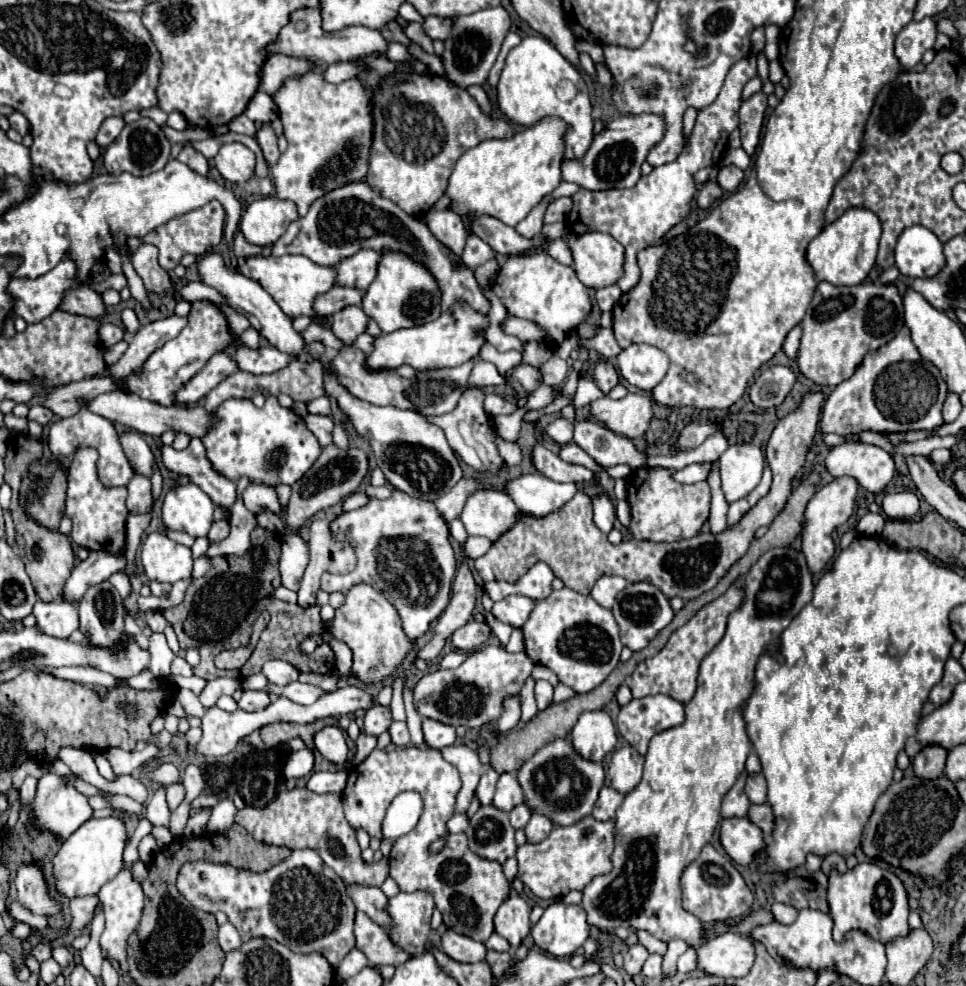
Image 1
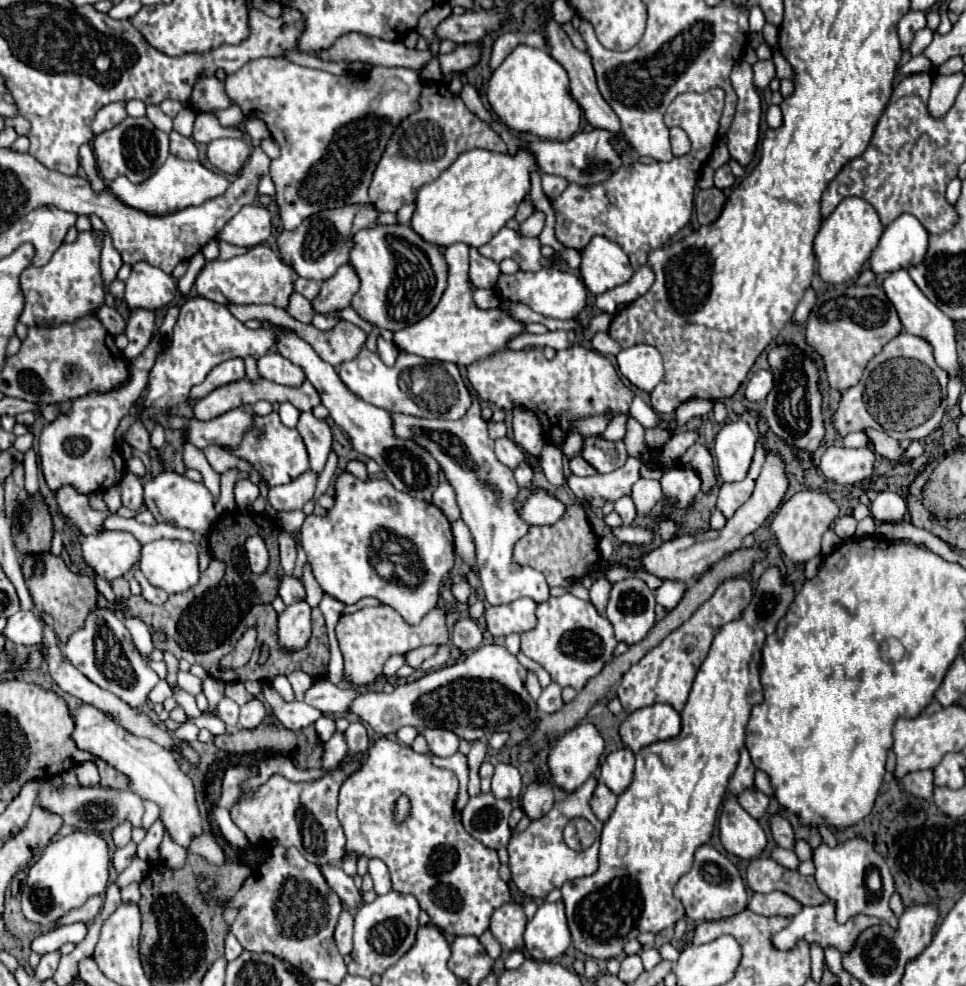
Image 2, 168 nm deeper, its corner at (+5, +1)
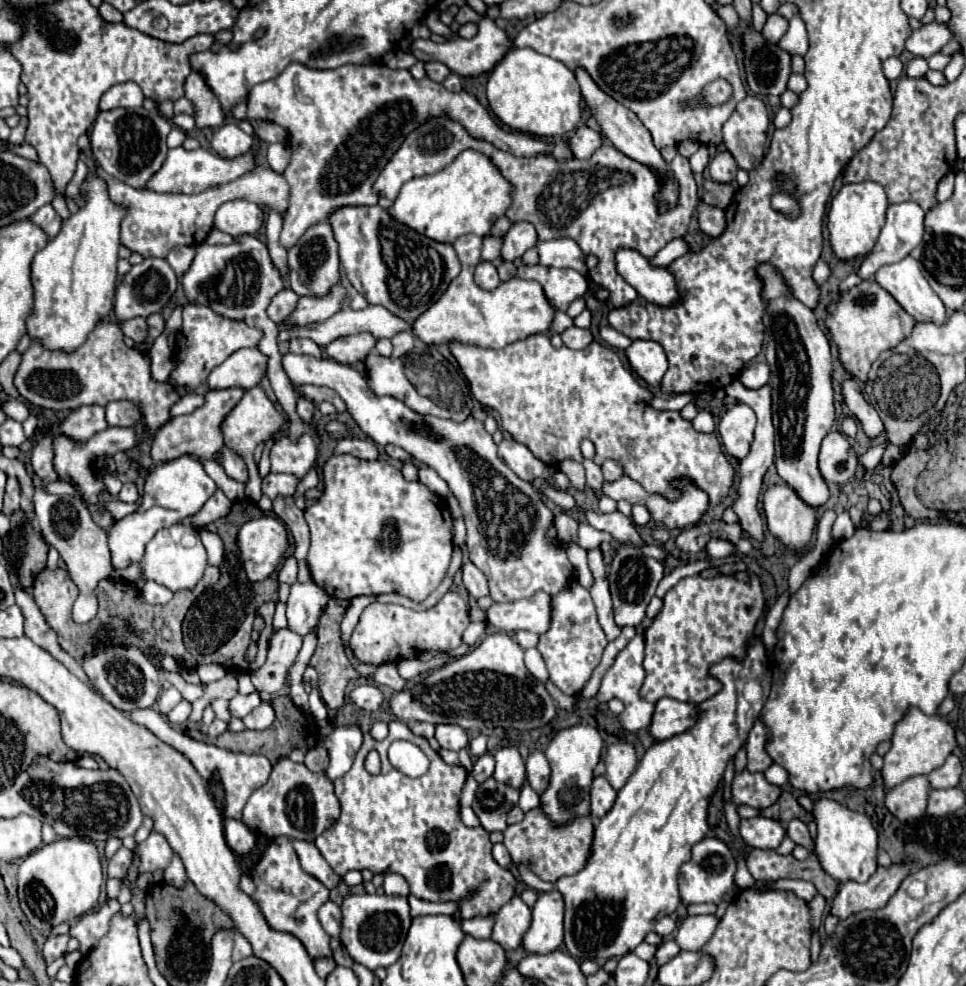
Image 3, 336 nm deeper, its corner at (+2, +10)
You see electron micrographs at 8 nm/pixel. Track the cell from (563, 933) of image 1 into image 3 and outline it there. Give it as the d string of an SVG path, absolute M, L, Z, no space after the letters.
M558 890L542 892L532 906L532 924L522 938L522 948L530 954L554 952L564 940L562 928L564 900Z

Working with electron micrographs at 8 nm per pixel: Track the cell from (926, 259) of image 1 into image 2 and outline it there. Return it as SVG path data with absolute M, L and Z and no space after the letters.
M909 213L897 217L889 227L885 227L879 245L871 253L871 269L877 275L887 275L923 263L927 239L929 235L919 219Z

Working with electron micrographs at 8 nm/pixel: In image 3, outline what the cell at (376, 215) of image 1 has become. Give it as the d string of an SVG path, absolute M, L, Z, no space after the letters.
M318 222L310 226L296 246L288 252L288 268L290 268L290 288L298 296L326 296L332 286L340 282L338 270L338 244L332 236L332 228L328 222Z

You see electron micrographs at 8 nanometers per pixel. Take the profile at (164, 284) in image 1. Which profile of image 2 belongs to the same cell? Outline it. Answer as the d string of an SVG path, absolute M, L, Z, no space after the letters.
M135 263L125 281L125 301L131 309L159 309L169 305L175 293L175 279L149 263Z

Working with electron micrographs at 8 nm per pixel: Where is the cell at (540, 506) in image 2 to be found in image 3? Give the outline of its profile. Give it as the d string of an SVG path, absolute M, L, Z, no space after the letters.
M570 514L554 516L554 526L558 530L558 542L562 542L562 546L578 540L578 522Z

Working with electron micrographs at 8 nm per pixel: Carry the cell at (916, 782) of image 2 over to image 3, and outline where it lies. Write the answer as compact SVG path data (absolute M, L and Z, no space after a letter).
M914 776L902 782L900 786L892 788L886 794L884 804L900 822L910 822L910 820L918 820L924 816L928 794L930 794L928 778Z

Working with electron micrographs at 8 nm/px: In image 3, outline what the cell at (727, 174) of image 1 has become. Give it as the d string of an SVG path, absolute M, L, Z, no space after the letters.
M728 150L716 154L708 166L712 180L716 182L734 182L736 180L736 160L732 158L732 154Z

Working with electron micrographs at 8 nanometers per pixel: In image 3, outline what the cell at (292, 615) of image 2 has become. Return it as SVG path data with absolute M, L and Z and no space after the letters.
M288 628L274 634L268 648L268 658L264 666L250 672L252 684L258 692L276 694L280 692L288 682L288 668L294 662L302 648L302 638Z

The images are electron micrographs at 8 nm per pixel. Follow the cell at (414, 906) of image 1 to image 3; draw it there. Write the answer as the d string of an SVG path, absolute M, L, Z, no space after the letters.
M348 894L344 896L342 904L342 932L340 932L340 942L342 946L346 948L346 952L352 956L354 962L370 968L370 970L376 970L380 966L388 968L390 964L394 964L398 958L400 958L400 950L404 946L404 940L406 940L406 934L408 934L408 928L410 928L410 906L406 902L406 898L402 896L378 896L378 894Z

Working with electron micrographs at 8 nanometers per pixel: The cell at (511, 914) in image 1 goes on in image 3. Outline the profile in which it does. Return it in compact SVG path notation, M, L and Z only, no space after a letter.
M512 896L498 914L492 932L492 940L498 942L504 950L514 950L522 944L524 932L530 928L530 908L520 900L520 896Z

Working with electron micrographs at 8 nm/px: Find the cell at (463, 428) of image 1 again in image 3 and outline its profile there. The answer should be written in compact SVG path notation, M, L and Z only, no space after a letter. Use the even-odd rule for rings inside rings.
M288 352L282 358L282 366L294 386L316 384L336 390L346 402L348 412L356 424L376 444L394 444L404 448L412 454L414 460L430 466L440 474L442 480L446 480L464 514L470 560L488 578L490 596L494 602L516 602L520 598L530 598L538 590L556 596L562 588L566 588L572 578L572 564L564 546L552 546L552 542L546 538L546 530L550 530L554 524L554 514L544 506L532 484L520 480L500 460L496 454L496 444L484 430L482 422L474 420L472 416L460 424L436 416L422 416L392 396L376 396L368 388L366 376L362 376L352 366L338 364L328 358L318 360L314 356L298 356ZM496 474L506 480L504 492L496 492L492 486ZM528 516L530 526L524 520ZM500 536L506 536L506 542L496 542ZM498 546L506 546L506 552L500 554Z

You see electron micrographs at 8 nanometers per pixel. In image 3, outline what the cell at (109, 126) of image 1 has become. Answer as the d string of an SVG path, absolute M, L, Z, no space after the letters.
M124 82L112 86L102 98L100 98L100 110L112 110L112 108L132 108L142 106L144 94L136 82Z

